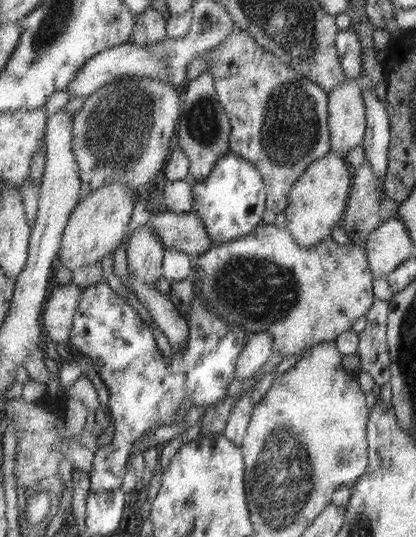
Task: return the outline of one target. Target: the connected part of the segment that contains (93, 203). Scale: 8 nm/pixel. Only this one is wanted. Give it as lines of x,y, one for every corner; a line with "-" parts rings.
115,182
81,199
70,215
63,234
63,243
58,255
60,263
73,272
85,266
99,264
105,255
115,253
129,227
135,209
136,193
129,184

